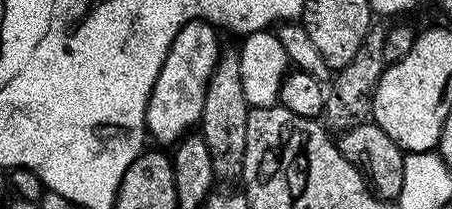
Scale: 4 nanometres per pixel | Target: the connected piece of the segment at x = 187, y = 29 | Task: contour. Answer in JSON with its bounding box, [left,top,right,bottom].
[145,21,220,144]

